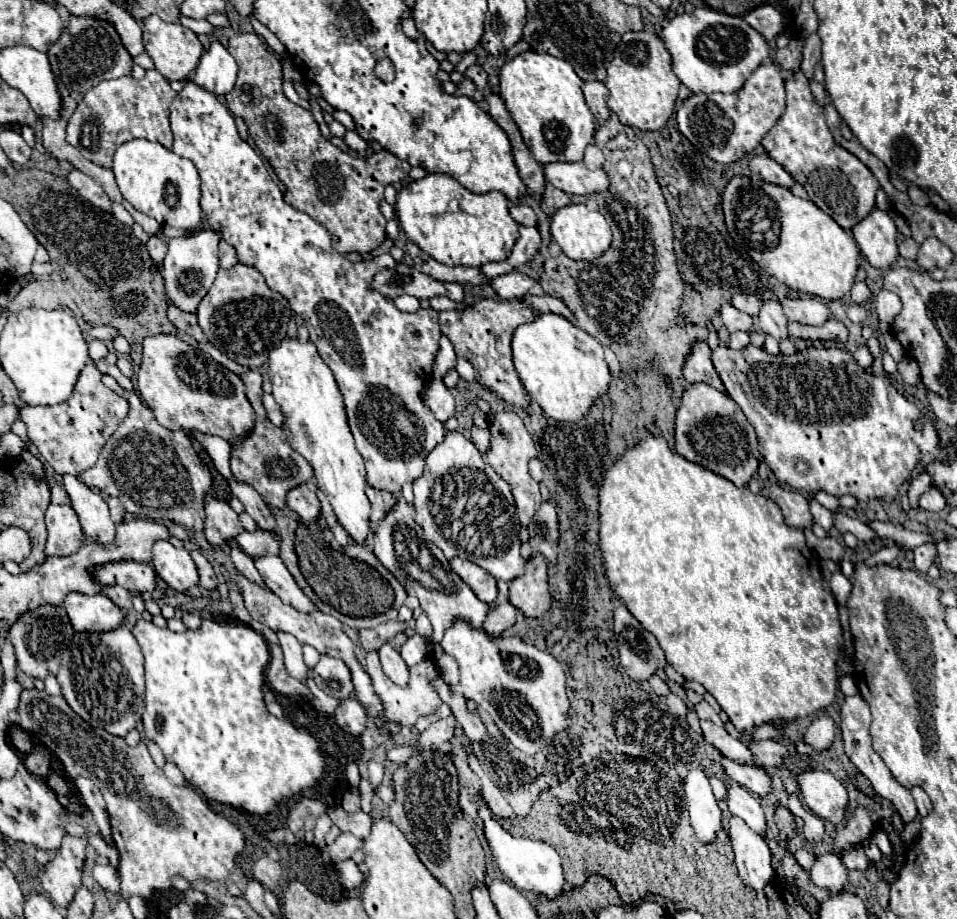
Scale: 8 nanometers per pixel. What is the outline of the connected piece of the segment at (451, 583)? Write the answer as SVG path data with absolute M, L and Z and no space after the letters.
M398 498L396 512L388 516L388 520L382 520L376 528L374 538L374 554L376 558L398 578L398 582L406 588L408 594L416 596L422 610L428 614L432 626L434 626L434 642L442 640L444 630L448 630L454 622L466 622L472 628L480 628L486 620L486 614L490 612L490 604L476 598L476 594L452 572L448 560L436 548L436 544L424 540L420 526L412 518L412 508L406 504L404 498Z

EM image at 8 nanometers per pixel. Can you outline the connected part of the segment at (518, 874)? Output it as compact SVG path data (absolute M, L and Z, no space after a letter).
M476 800L476 808L480 818L484 820L484 836L488 840L488 846L492 850L492 856L498 862L500 872L518 888L518 890L530 890L534 894L544 894L546 898L558 898L562 894L564 886L564 874L562 874L562 862L558 852L546 844L546 842L536 842L528 838L516 838L508 834L494 818L486 802Z

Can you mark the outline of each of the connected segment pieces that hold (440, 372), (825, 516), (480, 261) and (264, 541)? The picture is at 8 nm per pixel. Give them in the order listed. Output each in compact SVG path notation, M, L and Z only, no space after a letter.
M442 334L440 336L440 348L438 348L438 354L434 358L432 372L434 372L434 376L444 376L454 366L456 366L456 354L454 354L452 342Z
M814 498L810 500L810 512L812 512L814 520L826 530L826 534L830 534L830 530L832 530L832 512L826 510L822 504L818 504Z
M428 174L416 182L410 182L398 192L396 218L406 236L416 242L426 254L446 266L484 266L488 262L502 262L510 256L512 246L518 240L518 222L508 212L508 198L500 192L474 194L466 190L448 174Z
M258 528L258 532L240 532L240 536L236 536L236 542L240 546L240 550L250 556L250 558L260 558L260 556L276 556L278 554L278 546L280 546L280 538L276 534L264 532Z

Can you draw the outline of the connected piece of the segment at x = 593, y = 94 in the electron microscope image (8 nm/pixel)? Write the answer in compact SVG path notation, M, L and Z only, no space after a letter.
M584 82L582 90L586 96L586 104L592 110L592 114L596 116L596 120L608 120L610 110L606 106L606 100L608 100L606 84L604 82Z

